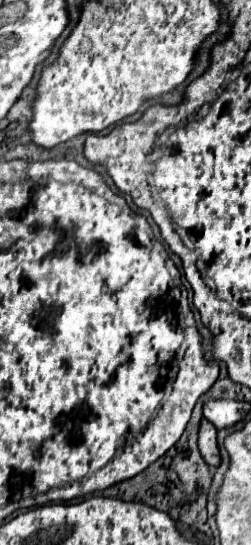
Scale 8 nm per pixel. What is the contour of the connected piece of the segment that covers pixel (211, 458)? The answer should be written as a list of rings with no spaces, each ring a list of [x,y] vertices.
[[[202,418],[202,424],[200,424],[198,448],[200,448],[200,454],[204,456],[204,460],[208,462],[210,468],[220,466],[222,460],[220,460],[220,450],[218,450],[218,442],[216,442],[216,428],[206,418]]]

